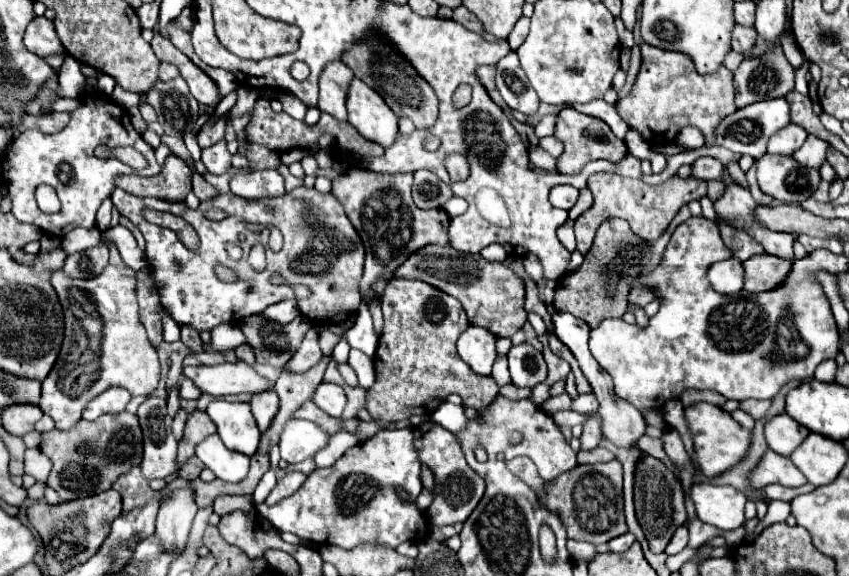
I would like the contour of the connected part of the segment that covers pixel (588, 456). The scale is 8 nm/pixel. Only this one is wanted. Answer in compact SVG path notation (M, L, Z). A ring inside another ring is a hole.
M595 447L591 451L579 451L577 453L579 465L585 465L585 463L589 463L589 465L607 463L607 461L613 461L613 459L615 459L615 455L611 451L607 451L607 449L603 449L603 447Z

